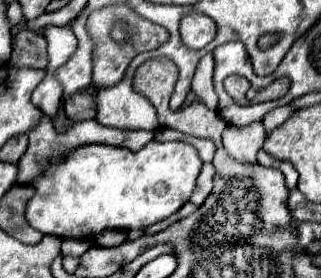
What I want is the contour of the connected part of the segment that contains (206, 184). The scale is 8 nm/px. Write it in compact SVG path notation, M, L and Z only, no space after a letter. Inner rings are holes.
M205 164L201 174L199 174L199 182L195 188L195 194L191 196L191 202L195 202L197 206L201 206L205 202L205 198L211 194L213 190L213 176L215 176L215 168L213 164Z

